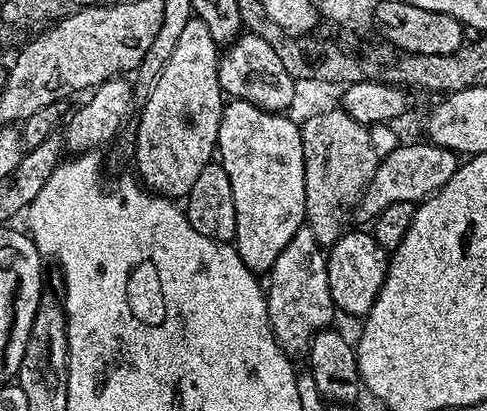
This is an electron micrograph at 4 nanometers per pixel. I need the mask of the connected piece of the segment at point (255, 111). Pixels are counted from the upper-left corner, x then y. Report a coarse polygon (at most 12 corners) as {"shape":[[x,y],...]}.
{"shape":[[230,101],[216,153],[254,274],[305,220],[300,125]]}

